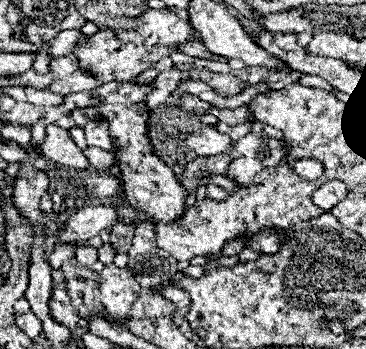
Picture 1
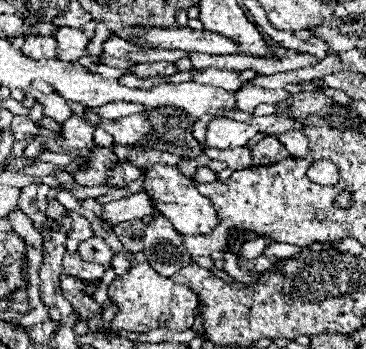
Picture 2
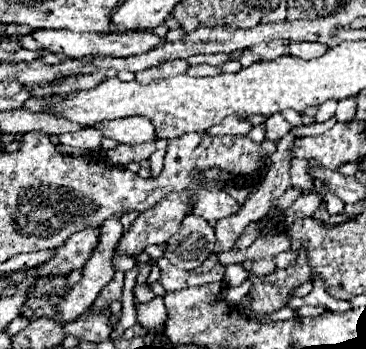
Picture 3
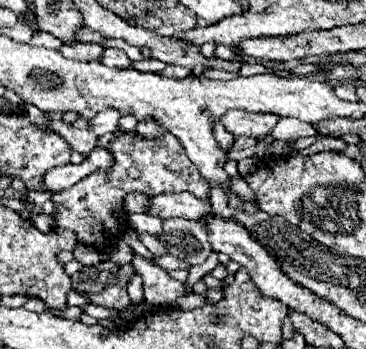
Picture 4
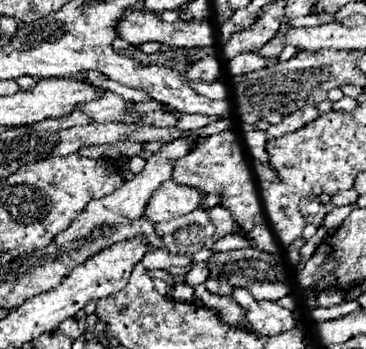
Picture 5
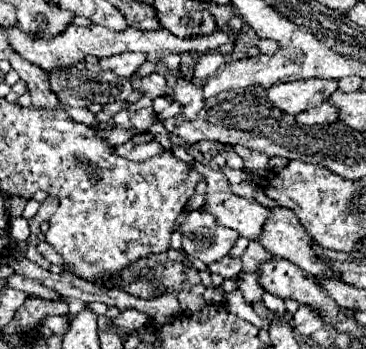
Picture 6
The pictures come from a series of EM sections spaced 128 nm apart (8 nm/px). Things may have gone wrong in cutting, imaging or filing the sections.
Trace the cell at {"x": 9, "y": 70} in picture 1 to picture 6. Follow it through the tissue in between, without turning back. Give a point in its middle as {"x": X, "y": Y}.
{"x": 124, "y": 65}

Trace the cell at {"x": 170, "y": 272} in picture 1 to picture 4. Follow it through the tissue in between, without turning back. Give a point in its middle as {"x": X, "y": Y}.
{"x": 186, "y": 239}

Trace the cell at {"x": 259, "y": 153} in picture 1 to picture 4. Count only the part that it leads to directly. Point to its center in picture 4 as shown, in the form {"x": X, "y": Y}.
{"x": 287, "y": 130}

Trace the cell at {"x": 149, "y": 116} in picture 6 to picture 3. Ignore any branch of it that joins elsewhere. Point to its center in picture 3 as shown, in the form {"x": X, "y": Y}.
{"x": 275, "y": 127}

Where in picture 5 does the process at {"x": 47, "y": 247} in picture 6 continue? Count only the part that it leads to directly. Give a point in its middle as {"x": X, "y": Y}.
{"x": 267, "y": 277}

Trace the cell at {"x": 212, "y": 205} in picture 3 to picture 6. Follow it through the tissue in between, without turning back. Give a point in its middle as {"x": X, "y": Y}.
{"x": 243, "y": 215}

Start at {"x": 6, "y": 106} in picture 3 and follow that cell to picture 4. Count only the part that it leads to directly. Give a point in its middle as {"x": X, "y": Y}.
{"x": 346, "y": 92}

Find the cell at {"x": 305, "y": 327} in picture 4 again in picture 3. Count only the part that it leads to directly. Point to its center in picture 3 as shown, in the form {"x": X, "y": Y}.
{"x": 43, "y": 334}

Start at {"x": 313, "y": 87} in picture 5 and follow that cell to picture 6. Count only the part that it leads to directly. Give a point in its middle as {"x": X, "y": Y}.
{"x": 75, "y": 86}

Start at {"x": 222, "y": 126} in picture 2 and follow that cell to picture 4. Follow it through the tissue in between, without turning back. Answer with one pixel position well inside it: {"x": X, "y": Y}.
{"x": 237, "y": 122}

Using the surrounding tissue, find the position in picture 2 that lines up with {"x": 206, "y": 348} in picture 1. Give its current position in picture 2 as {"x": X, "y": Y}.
{"x": 213, "y": 341}

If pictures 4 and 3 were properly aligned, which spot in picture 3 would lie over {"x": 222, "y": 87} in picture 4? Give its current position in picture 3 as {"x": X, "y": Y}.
{"x": 143, "y": 87}

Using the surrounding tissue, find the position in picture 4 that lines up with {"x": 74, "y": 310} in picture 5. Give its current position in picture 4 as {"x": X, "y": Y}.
{"x": 301, "y": 314}

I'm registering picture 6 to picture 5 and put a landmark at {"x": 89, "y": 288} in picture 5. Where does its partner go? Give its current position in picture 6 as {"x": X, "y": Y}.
{"x": 286, "y": 292}

